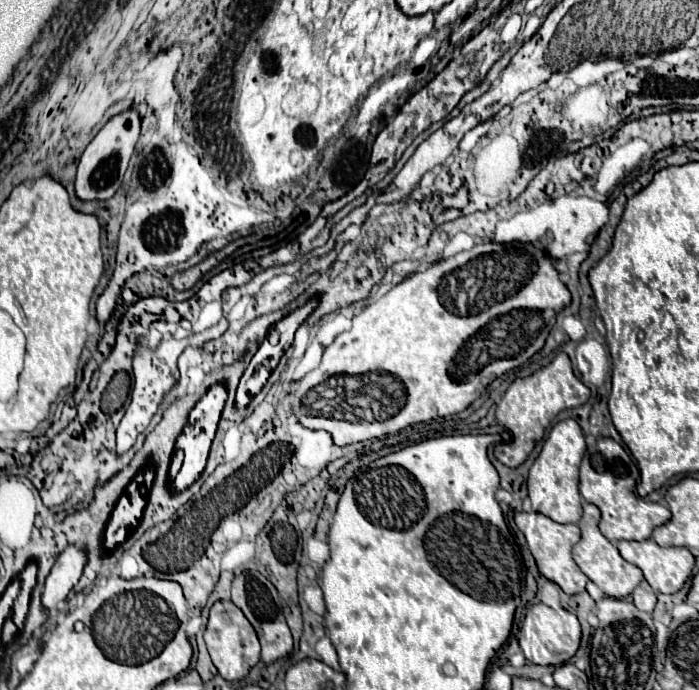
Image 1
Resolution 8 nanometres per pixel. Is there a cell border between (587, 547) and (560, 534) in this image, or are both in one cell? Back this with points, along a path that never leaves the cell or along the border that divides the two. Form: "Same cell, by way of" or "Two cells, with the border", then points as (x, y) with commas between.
Two cells, with the border (579, 527), (580, 539), (572, 548), (572, 556), (579, 569), (588, 578)

